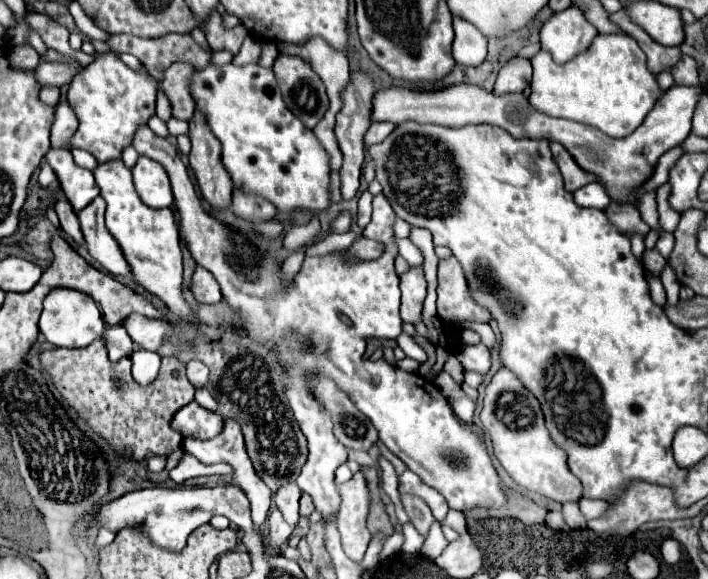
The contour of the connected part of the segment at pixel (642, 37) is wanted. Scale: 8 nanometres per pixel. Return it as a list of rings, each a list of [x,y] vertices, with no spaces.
[[[624,10],[610,14],[612,22],[616,22],[626,34],[630,34],[632,38],[636,38],[636,42],[640,44],[640,48],[644,50],[646,58],[648,58],[648,70],[652,74],[660,74],[664,70],[672,70],[680,60],[682,60],[682,50],[678,46],[662,46],[658,42],[654,42],[640,26],[636,26],[634,22],[630,22],[630,18],[626,16]]]

